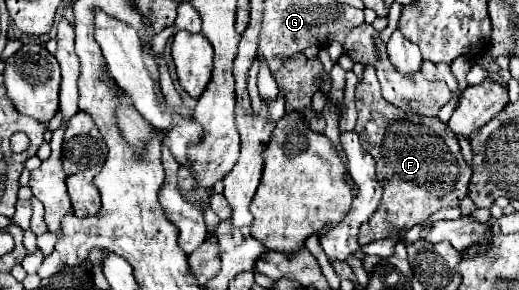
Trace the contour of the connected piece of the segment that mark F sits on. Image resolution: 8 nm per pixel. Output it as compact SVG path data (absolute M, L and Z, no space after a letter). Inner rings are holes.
M372 66L364 68L364 78L356 84L356 110L356 132L362 148L374 156L376 174L384 188L378 210L360 230L360 246L424 224L444 206L460 206L468 192L472 168L462 158L458 140L446 124L390 106L380 94Z

